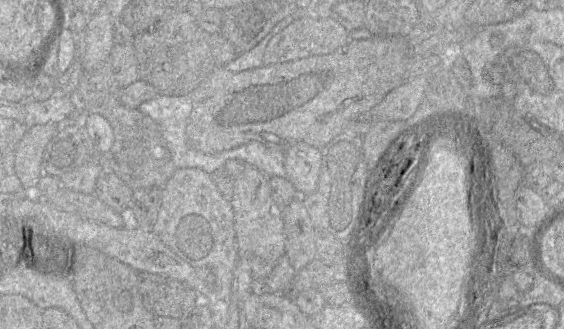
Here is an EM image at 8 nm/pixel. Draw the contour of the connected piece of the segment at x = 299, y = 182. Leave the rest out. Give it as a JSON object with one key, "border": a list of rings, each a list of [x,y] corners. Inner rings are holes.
{"border":[[[304,142],[293,143],[285,149],[286,178],[300,196],[317,190],[321,164],[321,150]]]}

